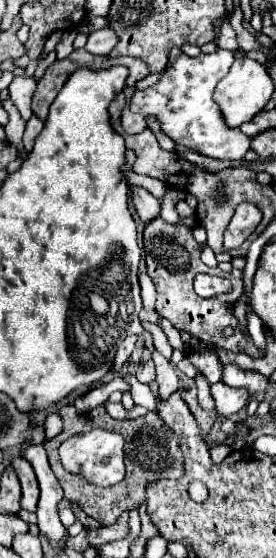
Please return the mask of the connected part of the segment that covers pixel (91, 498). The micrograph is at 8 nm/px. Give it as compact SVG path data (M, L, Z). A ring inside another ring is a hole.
M67 405L61 409L61 419L65 423L65 429L61 435L57 435L55 439L45 441L45 451L49 457L49 465L55 473L55 477L59 479L63 491L65 491L65 499L71 501L79 501L83 511L97 519L101 525L115 525L115 521L119 519L119 515L123 511L131 511L139 507L139 501L143 501L143 487L151 481L159 481L159 479L179 479L183 477L183 453L179 449L177 437L175 433L165 425L165 421L155 413L149 411L145 417L139 419L131 419L131 421L115 421L105 413L105 407L97 407L93 411L89 411L85 417L77 417L77 409L73 405ZM91 429L107 429L107 431L115 431L121 433L125 437L125 445L127 445L127 475L121 483L111 485L111 487L95 487L91 485L85 477L79 477L77 473L67 473L59 461L59 445L63 441L67 441L73 435L79 433L87 433Z

